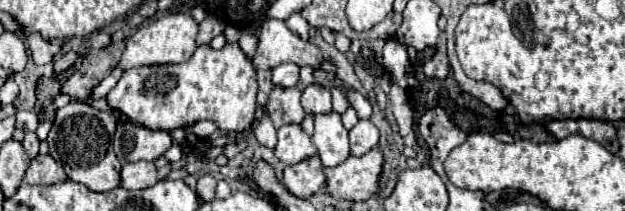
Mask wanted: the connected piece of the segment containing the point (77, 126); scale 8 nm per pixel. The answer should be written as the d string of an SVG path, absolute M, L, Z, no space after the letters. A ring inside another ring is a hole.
M70 102L68 106L56 110L56 120L48 134L50 156L62 164L70 180L88 186L92 192L106 192L120 184L122 164L112 152L112 134L116 130L116 120L116 112L100 112L82 102Z

